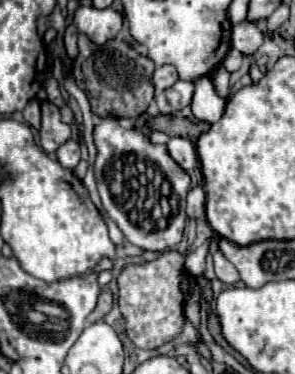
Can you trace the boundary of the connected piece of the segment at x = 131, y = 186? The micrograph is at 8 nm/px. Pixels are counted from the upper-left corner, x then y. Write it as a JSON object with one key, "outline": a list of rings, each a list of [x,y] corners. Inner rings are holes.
{"outline":[[[113,117],[95,125],[95,179],[101,203],[121,233],[133,245],[145,251],[169,251],[181,241],[185,215],[185,195],[189,191],[189,175],[171,161],[165,145],[149,143],[139,129],[121,129]]]}

